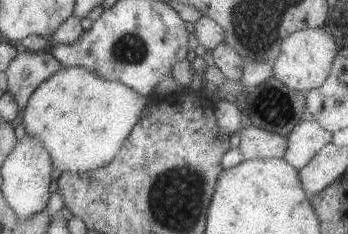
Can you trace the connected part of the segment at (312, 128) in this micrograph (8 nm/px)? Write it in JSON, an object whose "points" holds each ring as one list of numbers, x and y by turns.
{"points":[[315,119,301,121,288,134,288,145,284,159,301,170,316,154,332,142,332,133,325,130]]}

